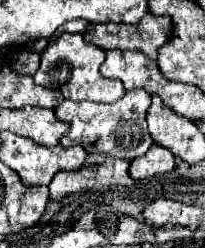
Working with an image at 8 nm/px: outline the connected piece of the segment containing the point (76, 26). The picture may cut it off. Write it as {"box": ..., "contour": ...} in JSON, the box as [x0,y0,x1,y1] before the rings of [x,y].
{"box":[50,20,88,42],"contour":[[[72,20],[72,22],[66,22],[60,30],[56,30],[56,34],[50,38],[50,42],[56,42],[64,32],[84,32],[86,30],[86,26],[88,26],[88,22],[76,22],[76,20]]]}

